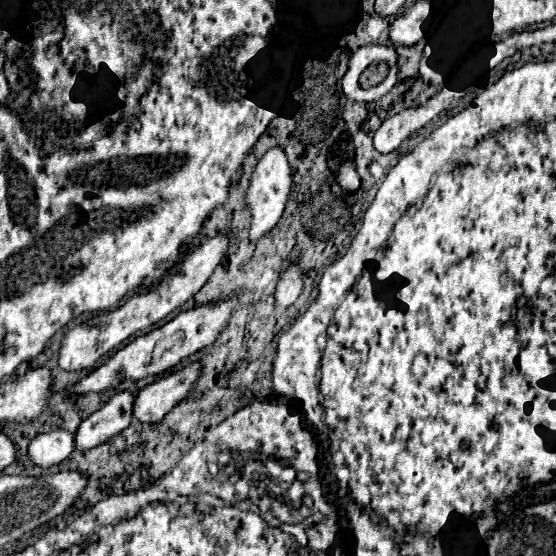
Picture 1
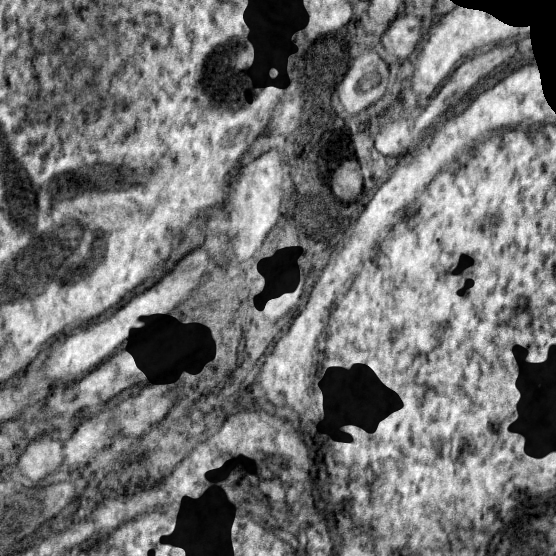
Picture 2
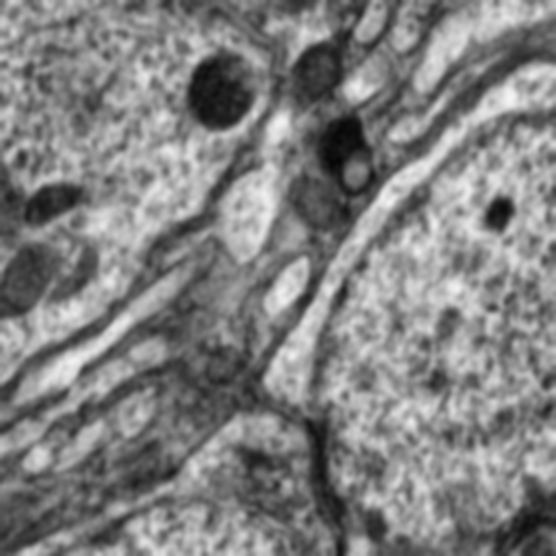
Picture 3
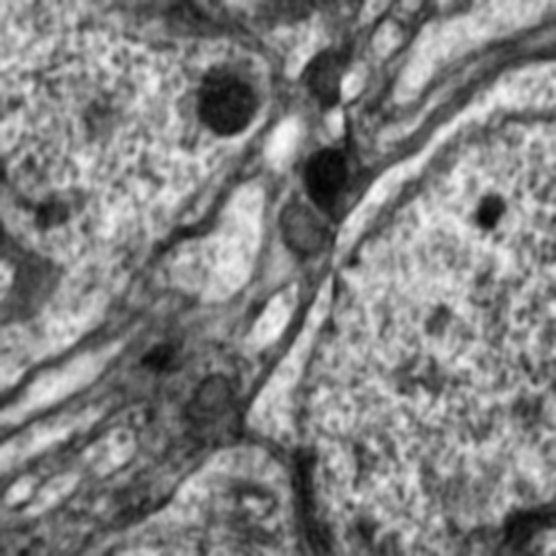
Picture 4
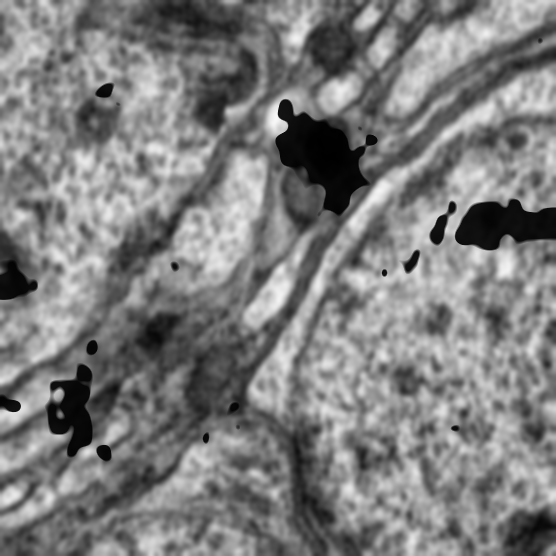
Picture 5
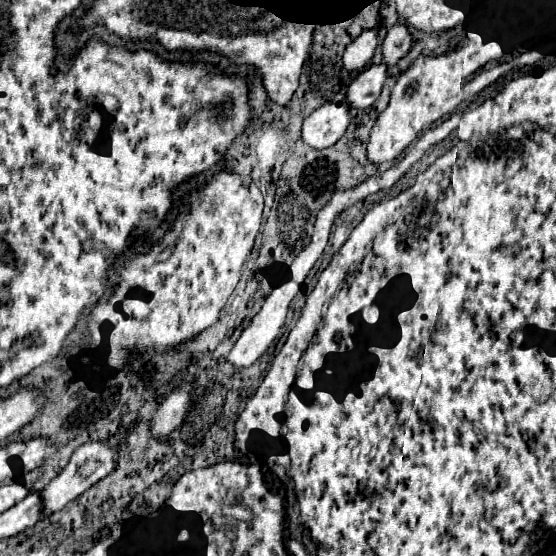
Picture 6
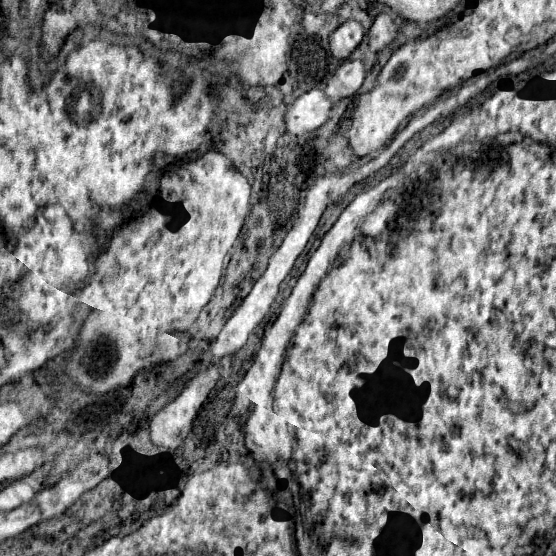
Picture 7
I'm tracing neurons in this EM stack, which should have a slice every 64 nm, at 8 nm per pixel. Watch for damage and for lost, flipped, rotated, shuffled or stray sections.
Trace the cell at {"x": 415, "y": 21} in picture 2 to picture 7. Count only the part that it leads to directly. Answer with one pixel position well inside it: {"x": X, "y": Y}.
{"x": 345, "y": 83}

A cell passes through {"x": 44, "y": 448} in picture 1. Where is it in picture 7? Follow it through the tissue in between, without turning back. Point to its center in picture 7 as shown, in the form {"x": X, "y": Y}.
{"x": 14, "y": 497}

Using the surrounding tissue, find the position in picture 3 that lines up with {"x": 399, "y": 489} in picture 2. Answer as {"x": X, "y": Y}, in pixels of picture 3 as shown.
{"x": 408, "y": 477}

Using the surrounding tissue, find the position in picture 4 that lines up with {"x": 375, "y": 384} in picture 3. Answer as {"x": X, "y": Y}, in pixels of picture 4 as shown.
{"x": 367, "y": 380}

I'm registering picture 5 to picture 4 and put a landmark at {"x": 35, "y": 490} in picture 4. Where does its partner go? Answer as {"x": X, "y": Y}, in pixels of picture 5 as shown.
{"x": 33, "y": 489}

